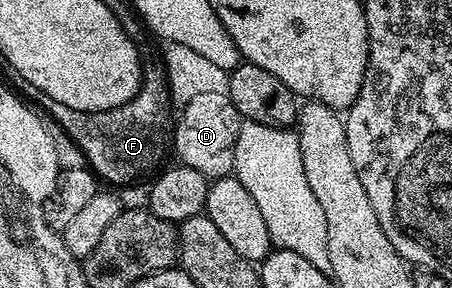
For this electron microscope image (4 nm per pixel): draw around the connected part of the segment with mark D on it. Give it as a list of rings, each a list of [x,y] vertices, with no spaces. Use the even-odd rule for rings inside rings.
[[[227,92],[219,93],[201,93],[193,97],[190,102],[183,105],[181,116],[177,117],[173,129],[173,153],[180,158],[179,163],[183,167],[198,170],[203,176],[210,180],[222,178],[231,175],[234,170],[234,150],[236,149],[237,136],[240,133],[242,117],[238,114],[237,108],[233,106],[232,100]]]

